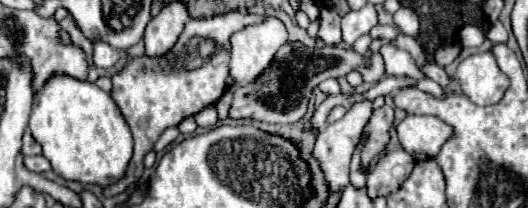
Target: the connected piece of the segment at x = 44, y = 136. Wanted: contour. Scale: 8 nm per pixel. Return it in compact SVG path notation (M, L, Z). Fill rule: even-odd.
M54 74L38 94L38 104L32 110L30 124L28 124L34 140L44 148L44 156L52 164L52 170L66 178L76 180L80 184L98 184L98 186L110 186L122 178L122 172L126 172L126 164L132 156L132 140L130 130L126 128L126 122L122 116L118 116L118 108L114 108L114 100L110 100L110 94L98 88L96 84L88 80L78 80L68 74Z

